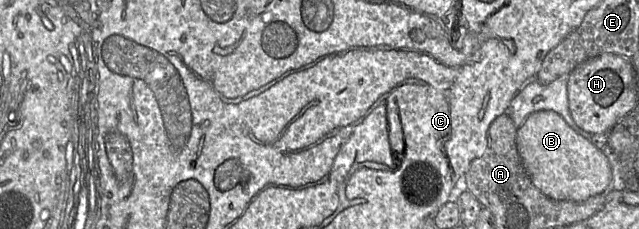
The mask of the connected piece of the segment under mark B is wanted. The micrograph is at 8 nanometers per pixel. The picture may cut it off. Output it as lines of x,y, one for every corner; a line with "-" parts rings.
542,110
530,114
517,130
516,143
523,166
532,183
551,199
582,202
611,188
613,175
608,158
591,141
577,134
554,111

